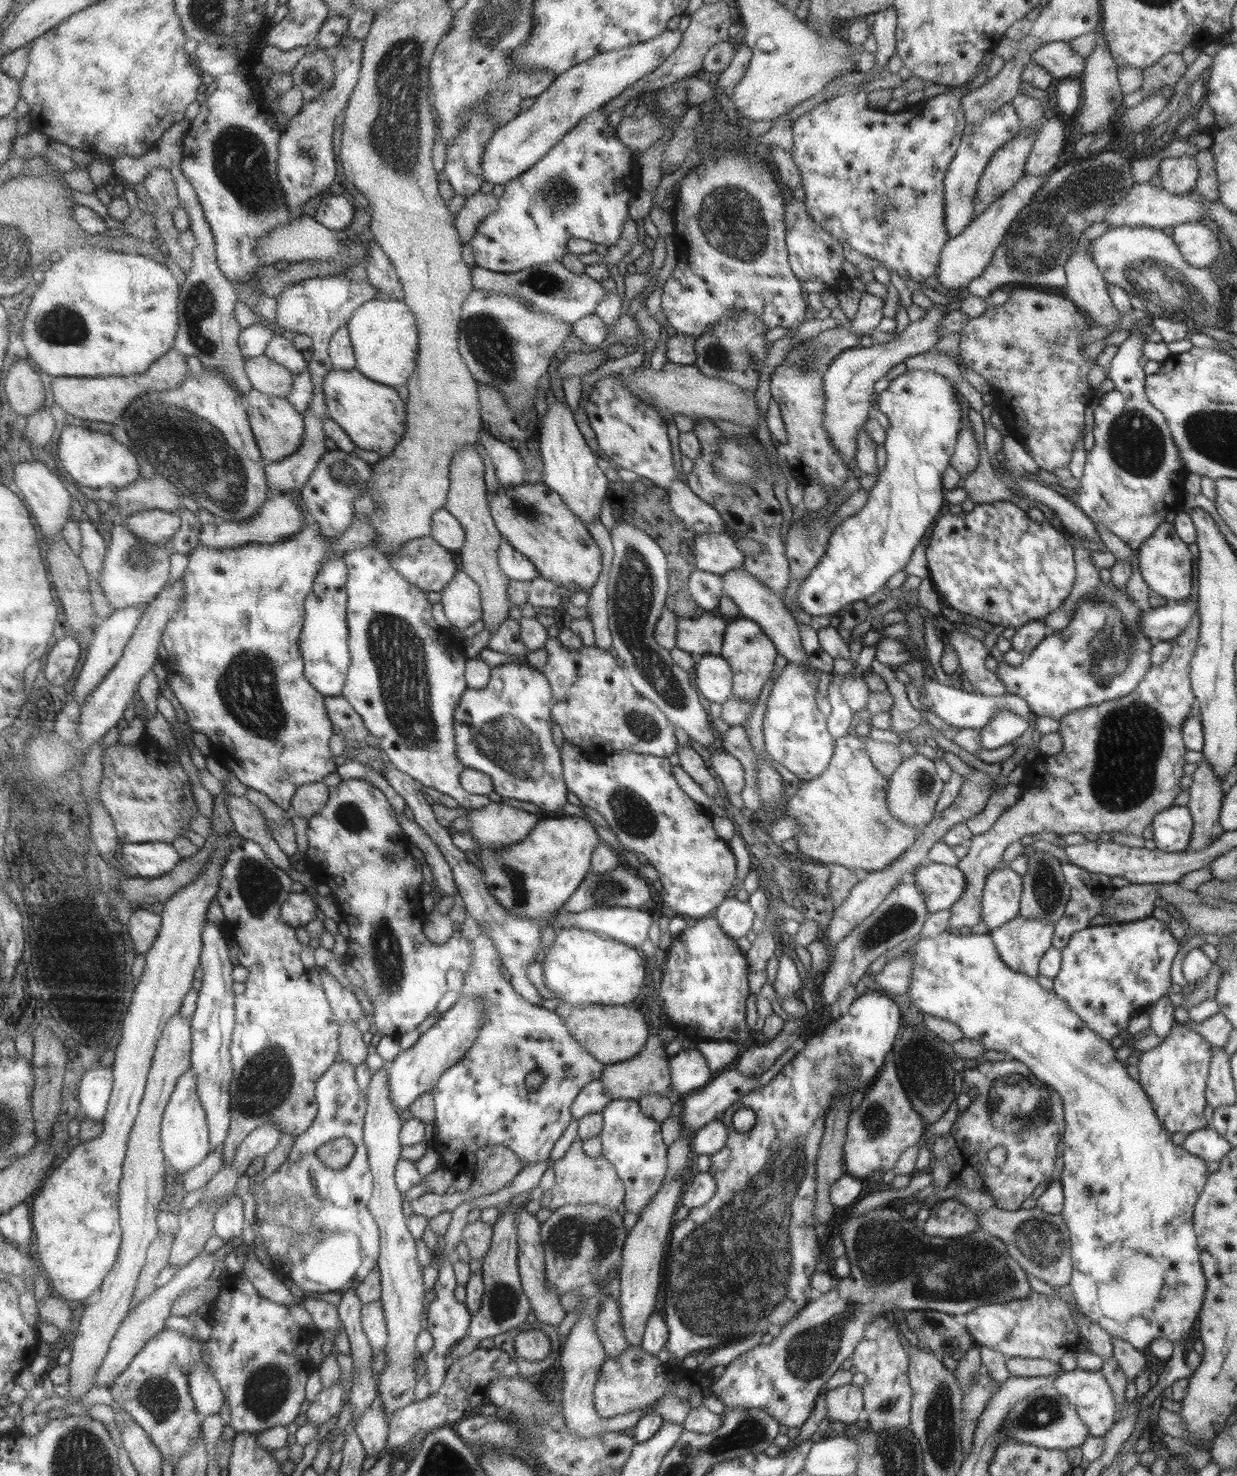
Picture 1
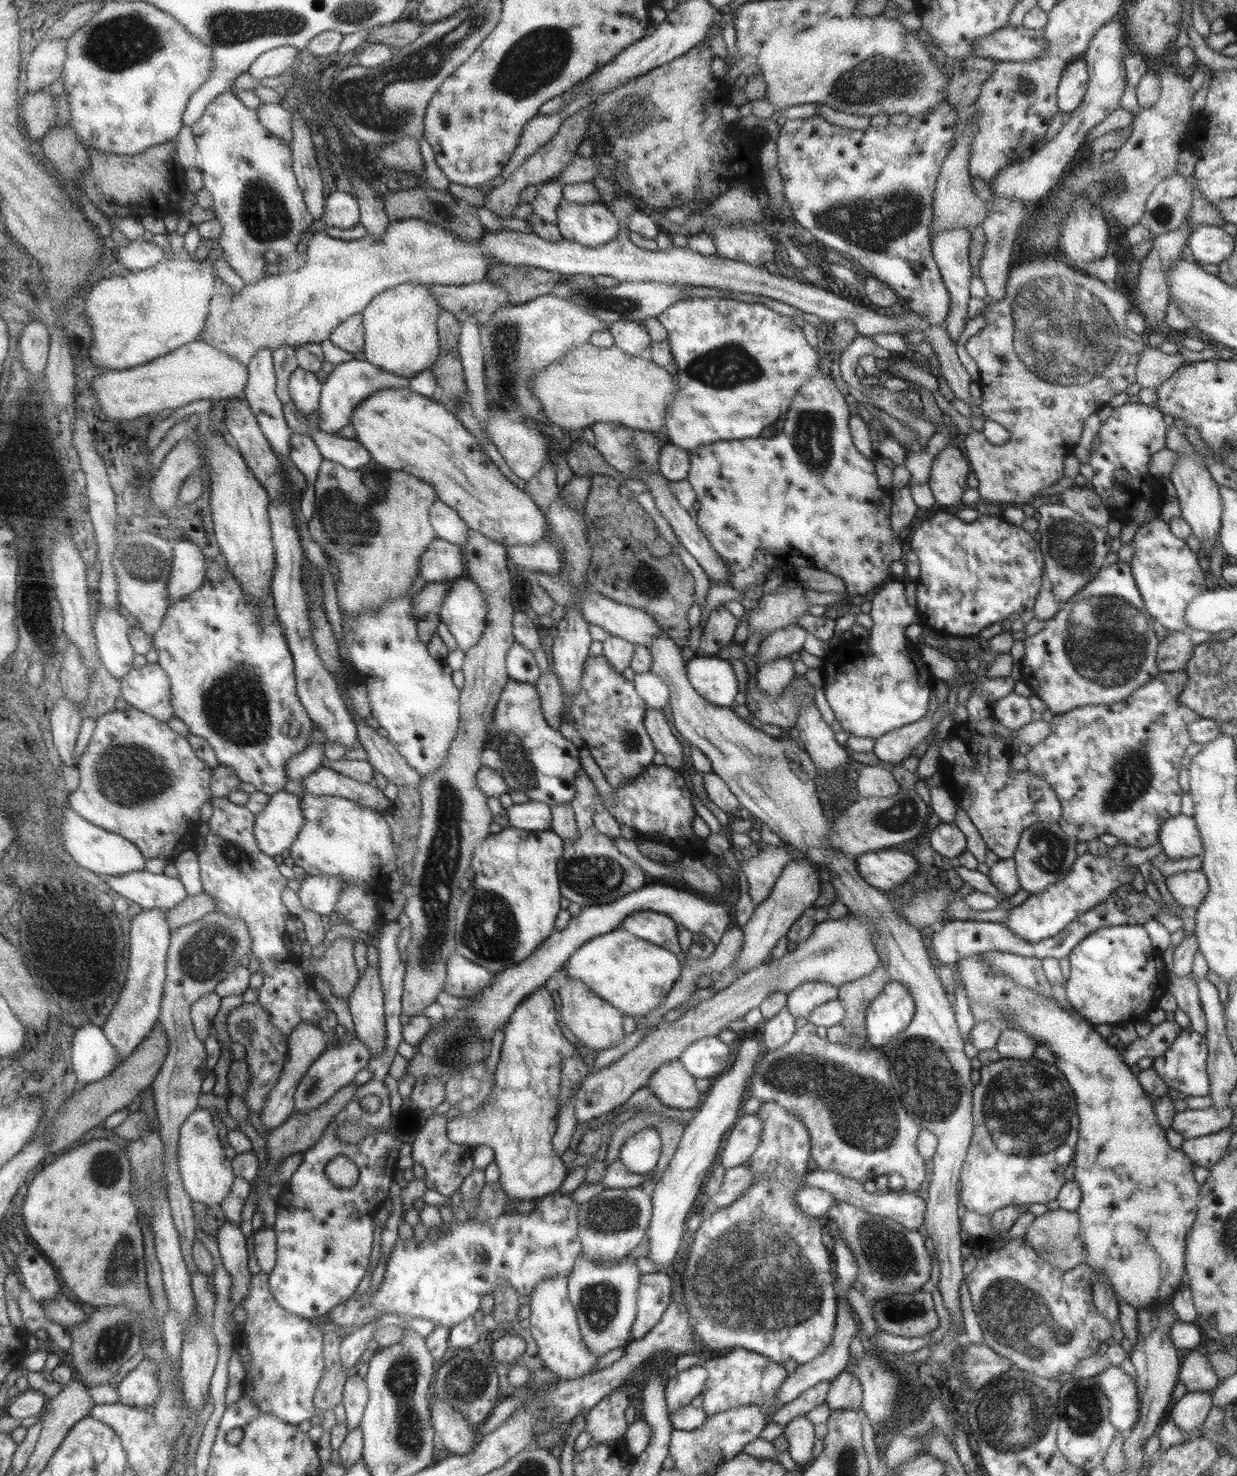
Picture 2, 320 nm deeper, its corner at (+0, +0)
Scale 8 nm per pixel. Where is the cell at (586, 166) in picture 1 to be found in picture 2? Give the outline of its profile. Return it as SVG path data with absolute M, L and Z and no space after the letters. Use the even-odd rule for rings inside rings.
M561 199L556 208L556 219L563 239L586 247L607 244L620 229L614 214L599 200L575 204Z

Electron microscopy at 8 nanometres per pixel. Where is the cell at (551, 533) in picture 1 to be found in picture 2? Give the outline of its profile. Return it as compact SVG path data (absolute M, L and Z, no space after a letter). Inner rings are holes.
M409 388L377 391L352 410L350 424L356 432L355 440L361 443L373 461L388 470L399 470L421 479L423 483L429 483L436 498L455 510L467 528L505 547L536 544L546 535L549 526L547 518L535 506L531 497L501 474L485 455L476 437L467 432L455 414L432 398L420 396Z

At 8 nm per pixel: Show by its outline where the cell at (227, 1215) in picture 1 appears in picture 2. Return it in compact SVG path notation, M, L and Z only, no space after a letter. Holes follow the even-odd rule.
M225 1221L216 1232L215 1241L223 1269L231 1277L230 1298L233 1305L245 1299L247 1283L251 1273L247 1270L247 1242L246 1237L239 1231L239 1226Z

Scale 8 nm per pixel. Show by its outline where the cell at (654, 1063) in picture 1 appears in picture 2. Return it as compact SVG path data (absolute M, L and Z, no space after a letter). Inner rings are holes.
M674 1058L659 1064L647 1079L649 1090L664 1104L674 1109L696 1109L702 1094L696 1089L695 1078Z

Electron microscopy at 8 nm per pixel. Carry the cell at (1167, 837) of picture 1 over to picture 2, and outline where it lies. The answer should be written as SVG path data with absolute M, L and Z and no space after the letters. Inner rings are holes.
M1177 814L1163 821L1159 828L1158 843L1169 859L1202 855L1200 835L1191 816Z

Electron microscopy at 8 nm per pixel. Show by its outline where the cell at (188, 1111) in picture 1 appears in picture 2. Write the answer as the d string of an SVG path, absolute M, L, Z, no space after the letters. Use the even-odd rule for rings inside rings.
M195 1109L181 1124L177 1160L185 1192L191 1200L209 1208L220 1207L221 1201L232 1187L234 1174L231 1159L227 1158L217 1139L217 1129L211 1123L211 1115L207 1109Z

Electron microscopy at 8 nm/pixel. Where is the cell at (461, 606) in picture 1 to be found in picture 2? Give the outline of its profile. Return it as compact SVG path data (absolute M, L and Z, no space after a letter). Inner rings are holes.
M464 575L452 581L437 614L464 653L479 640L487 611L479 588Z

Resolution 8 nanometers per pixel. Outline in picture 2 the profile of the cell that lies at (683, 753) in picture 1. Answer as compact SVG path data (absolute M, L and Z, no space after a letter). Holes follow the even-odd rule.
M647 707L643 718L643 726L651 739L656 752L663 754L664 764L677 770L682 765L683 752L681 744L675 738L661 710Z

